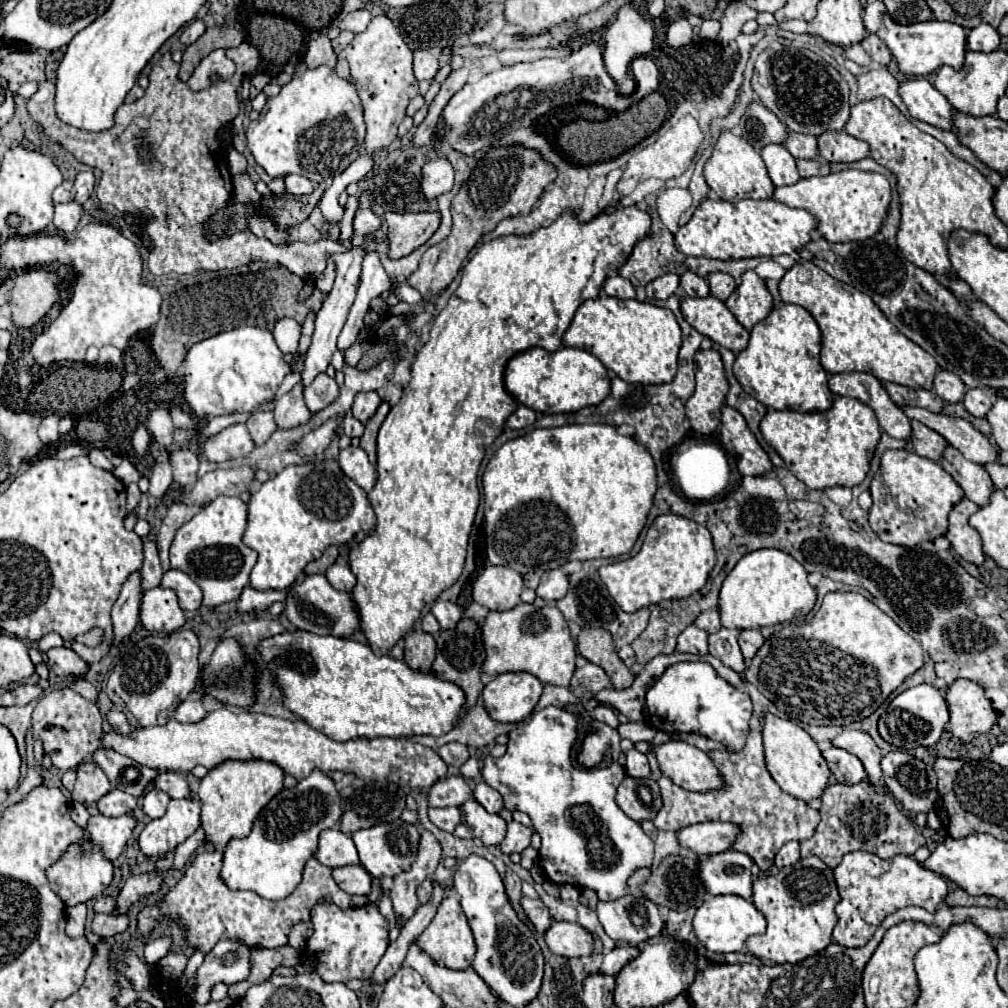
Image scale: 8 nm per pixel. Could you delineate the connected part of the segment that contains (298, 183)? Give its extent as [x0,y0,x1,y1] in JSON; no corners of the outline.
[284,175,314,195]

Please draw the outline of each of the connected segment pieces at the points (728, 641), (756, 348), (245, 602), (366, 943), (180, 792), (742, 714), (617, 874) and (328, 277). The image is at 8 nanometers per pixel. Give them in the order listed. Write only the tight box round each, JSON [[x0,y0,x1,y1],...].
[[708,627,746,673],[734,305,834,413],[238,587,286,613],[306,903,388,983],[154,773,192,799],[646,663,752,751],[482,707,654,901],[315,258,336,293]]

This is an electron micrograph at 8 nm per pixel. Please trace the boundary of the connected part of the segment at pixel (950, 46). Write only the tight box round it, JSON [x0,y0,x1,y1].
[864,1,966,77]

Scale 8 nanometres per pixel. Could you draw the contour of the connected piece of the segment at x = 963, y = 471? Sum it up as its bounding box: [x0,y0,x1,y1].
[938,445,994,507]

